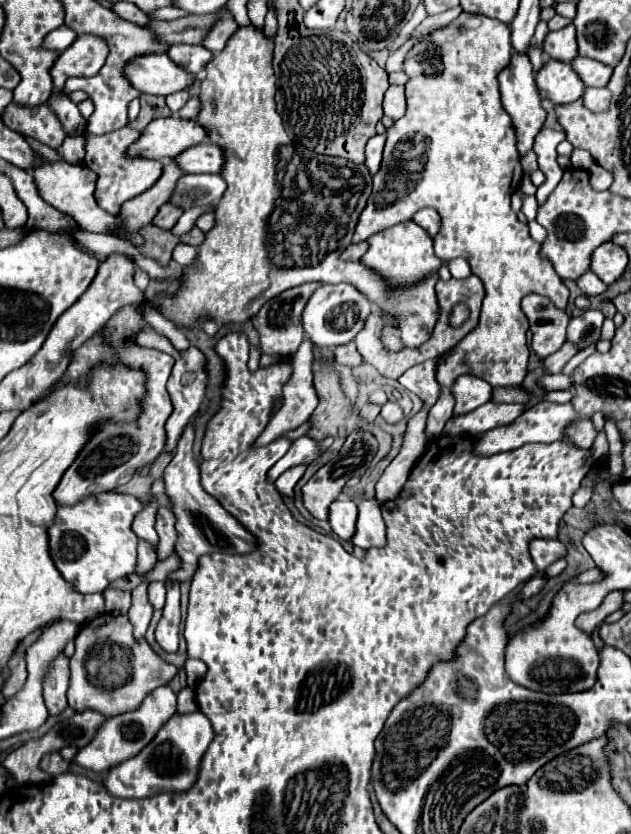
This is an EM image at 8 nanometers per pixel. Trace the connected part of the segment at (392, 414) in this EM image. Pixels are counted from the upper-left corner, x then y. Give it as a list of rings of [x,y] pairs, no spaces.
[[[386,402],[386,404],[382,406],[380,416],[382,416],[388,424],[396,424],[396,422],[400,422],[400,420],[402,420],[404,412],[402,412],[402,408],[400,408],[396,402]]]

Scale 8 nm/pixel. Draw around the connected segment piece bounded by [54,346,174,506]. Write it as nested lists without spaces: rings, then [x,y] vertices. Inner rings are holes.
[[[130,346],[128,350],[122,350],[122,358],[126,360],[128,366],[142,368],[148,374],[148,380],[146,380],[148,394],[144,400],[144,412],[138,422],[132,422],[132,424],[106,422],[94,432],[94,438],[78,454],[76,462],[66,470],[66,474],[62,476],[60,484],[54,490],[54,498],[62,506],[76,504],[88,496],[94,496],[98,492],[108,492],[126,484],[136,474],[136,470],[144,468],[164,452],[164,446],[166,446],[164,426],[174,410],[170,394],[166,390],[166,382],[172,372],[174,358],[170,354],[164,354],[154,348],[144,348],[144,346]]]

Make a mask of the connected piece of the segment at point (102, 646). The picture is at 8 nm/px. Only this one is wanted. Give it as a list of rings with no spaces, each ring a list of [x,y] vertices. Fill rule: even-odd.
[[[102,614],[94,618],[80,628],[74,644],[76,652],[70,660],[68,704],[76,712],[92,708],[108,718],[136,710],[148,692],[168,684],[178,672],[176,666],[164,662],[152,650],[146,638],[134,638],[134,630],[126,616]]]

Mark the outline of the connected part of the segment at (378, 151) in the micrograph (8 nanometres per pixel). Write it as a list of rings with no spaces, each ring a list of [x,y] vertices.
[[[374,136],[368,140],[366,144],[366,168],[370,170],[370,174],[374,176],[380,168],[380,160],[382,160],[382,148],[384,148],[384,140],[386,136]]]

